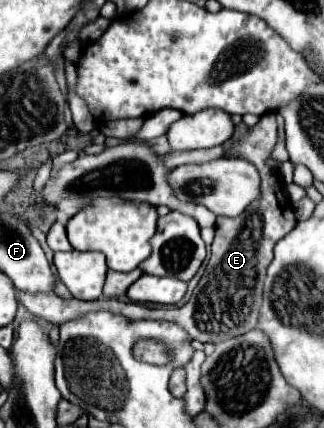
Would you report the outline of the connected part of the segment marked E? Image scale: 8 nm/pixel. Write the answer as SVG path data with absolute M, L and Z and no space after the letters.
M275 111L265 113L257 125L253 125L241 139L233 141L227 157L241 157L253 163L261 175L261 197L253 201L241 215L237 217L217 217L217 231L211 245L211 259L199 281L193 297L179 309L179 307L145 307L141 303L131 301L117 301L117 299L95 299L95 301L81 301L81 299L61 299L55 293L27 293L17 291L19 303L35 317L43 317L49 323L65 323L85 315L89 311L111 311L131 319L159 319L179 323L191 339L201 343L219 343L237 335L251 331L257 323L257 313L261 305L261 291L263 279L269 263L273 261L273 247L279 239L283 239L297 224L295 214L289 207L289 201L283 193L281 179L277 171L267 163L277 143L277 121Z

